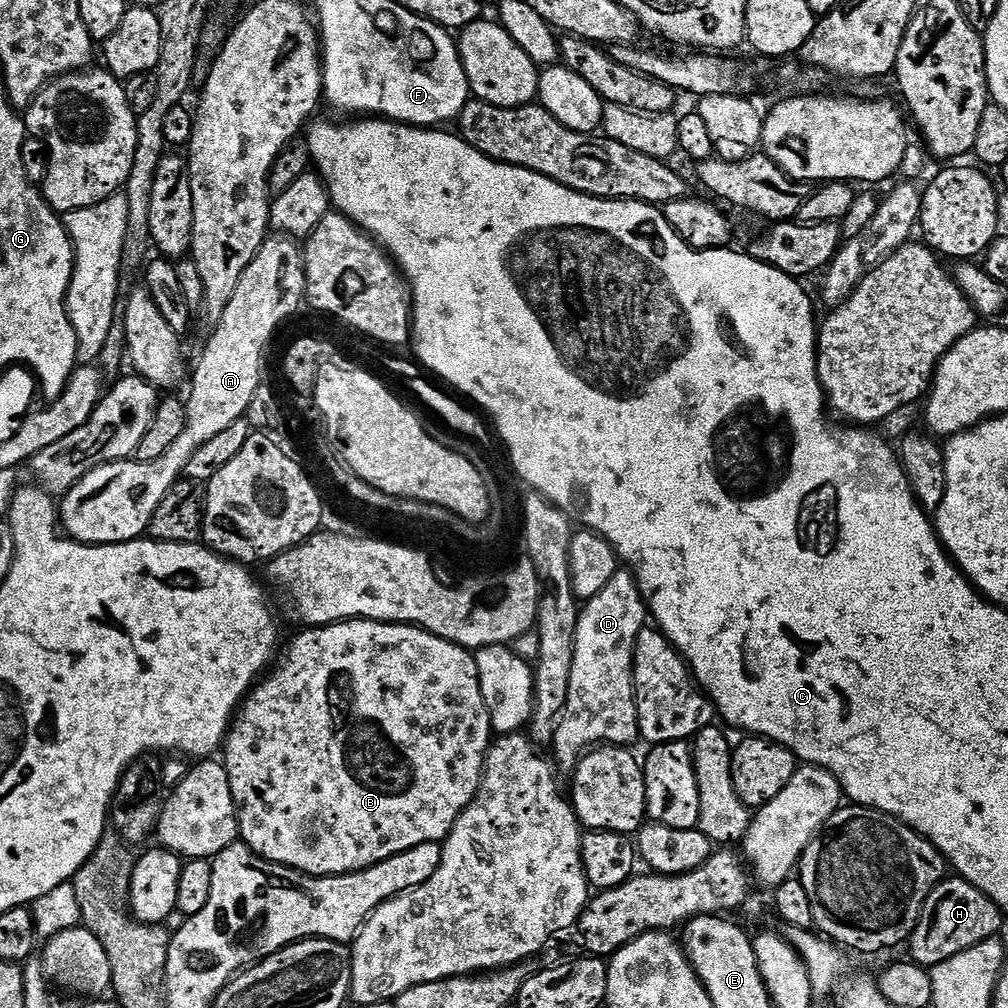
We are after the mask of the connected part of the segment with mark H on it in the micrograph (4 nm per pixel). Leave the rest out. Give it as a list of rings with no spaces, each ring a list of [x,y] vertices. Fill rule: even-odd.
[[[947,877],[937,884],[924,903],[916,920],[915,930],[908,939],[909,957],[913,963],[931,968],[962,950],[970,949],[982,941],[995,939],[1005,922],[1000,907],[988,895],[982,894],[972,883],[960,877]]]

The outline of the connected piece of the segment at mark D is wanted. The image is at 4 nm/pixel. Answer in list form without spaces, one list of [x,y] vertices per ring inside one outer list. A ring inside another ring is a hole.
[[[627,570],[616,572],[605,588],[579,609],[569,694],[550,745],[551,751],[556,751],[557,765],[572,770],[585,752],[597,746],[632,746],[640,740],[632,663],[638,634],[649,620],[640,585]]]

